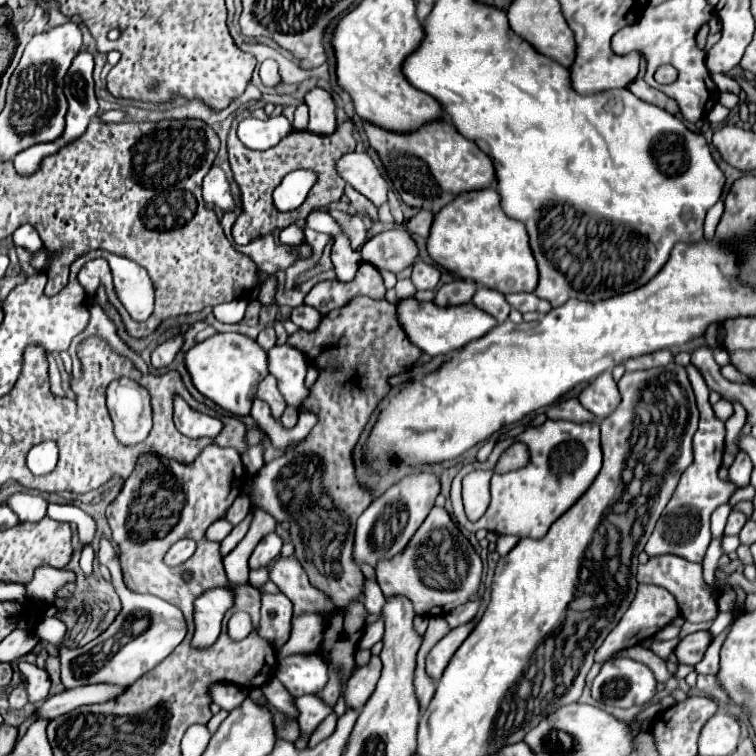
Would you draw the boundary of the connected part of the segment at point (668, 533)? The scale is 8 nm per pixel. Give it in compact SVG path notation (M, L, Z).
M692 364L686 366L698 410L700 410L700 426L694 434L694 462L686 472L682 474L682 480L678 482L678 488L674 496L670 498L668 506L664 508L664 516L660 516L648 544L646 544L646 554L648 556L658 556L658 554L674 554L674 556L684 556L690 562L702 562L708 550L708 544L712 540L710 532L710 514L722 504L732 498L732 494L738 490L738 486L733 482L726 482L718 478L718 470L722 466L722 454L724 454L724 422L718 420L712 412L712 406L708 402L710 388L706 388L706 382L702 380L702 374L698 368Z

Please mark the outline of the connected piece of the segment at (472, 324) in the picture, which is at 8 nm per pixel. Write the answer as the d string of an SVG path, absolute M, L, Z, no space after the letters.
M414 298L400 300L398 306L398 320L402 328L406 330L408 338L426 354L430 356L446 356L462 346L466 346L470 340L482 338L486 332L490 332L498 322L492 316L486 316L486 312L480 312L474 308L474 304L462 304L462 306L436 306L432 302L418 302Z

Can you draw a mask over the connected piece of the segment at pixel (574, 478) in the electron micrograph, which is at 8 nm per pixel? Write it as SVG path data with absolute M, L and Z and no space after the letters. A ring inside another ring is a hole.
M546 420L542 426L528 428L522 434L518 434L516 438L496 442L496 446L494 446L494 450L492 450L492 454L486 462L466 464L456 474L456 478L452 482L452 490L450 490L454 516L456 516L458 524L464 526L470 532L486 528L486 530L496 532L496 534L514 534L518 538L542 538L550 530L550 526L588 490L588 486L598 476L600 468L602 468L602 450L600 450L600 428L598 428L598 424L574 424L574 422L562 422L562 420ZM512 440L520 440L520 442L528 444L530 454L532 454L528 466L524 466L520 470L514 470L514 472L508 472L508 474L492 474L492 480L490 480L490 496L492 496L490 506L478 522L470 522L466 512L464 512L464 504L462 504L462 478L466 474L474 472L474 470L494 470L500 454L504 452L504 446L510 446Z

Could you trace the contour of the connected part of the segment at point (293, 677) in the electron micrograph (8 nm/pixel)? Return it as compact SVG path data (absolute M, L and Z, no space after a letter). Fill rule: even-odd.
M294 654L278 660L276 678L294 696L318 694L328 684L328 660L320 654Z

